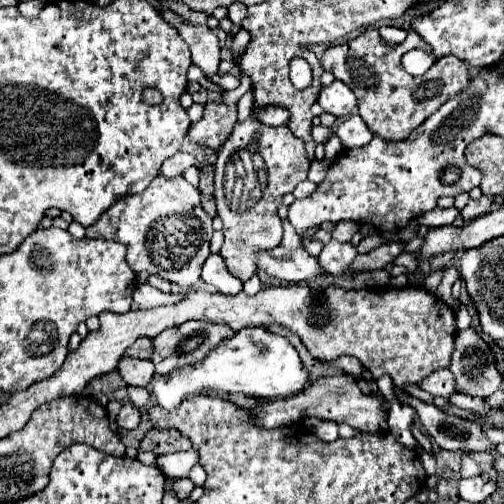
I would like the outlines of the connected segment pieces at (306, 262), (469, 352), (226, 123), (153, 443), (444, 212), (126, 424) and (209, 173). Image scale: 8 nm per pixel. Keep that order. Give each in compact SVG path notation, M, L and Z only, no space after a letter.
M277 245L257 257L257 269L283 281L309 281L321 275L317 259L311 257L301 245L297 249L283 249Z
M473 327L455 335L455 351L449 369L455 377L455 391L471 397L493 395L503 381L491 349Z
M207 103L203 117L197 123L189 125L187 135L191 143L217 151L231 135L235 123L237 123L237 105Z
M149 429L145 439L141 441L139 451L151 451L157 457L167 455L167 453L177 453L185 451L191 447L189 437L181 435L177 429Z
M435 207L433 211L427 211L427 213L421 213L417 217L417 221L421 225L427 225L427 227L445 227L445 225L453 225L455 219L457 219L459 211L455 207L449 207L449 209L441 209L441 207Z
M125 403L125 405L121 407L121 411L115 415L117 427L127 429L127 431L135 429L135 427L139 425L139 419L141 419L141 413L139 413L139 409L137 409L135 405L131 405L131 403Z
M203 165L199 175L201 175L201 191L213 195L213 165Z

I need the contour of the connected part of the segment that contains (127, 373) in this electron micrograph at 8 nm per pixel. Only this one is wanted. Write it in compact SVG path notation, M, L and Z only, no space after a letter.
M121 359L117 367L127 387L147 387L155 375L155 367L149 359Z

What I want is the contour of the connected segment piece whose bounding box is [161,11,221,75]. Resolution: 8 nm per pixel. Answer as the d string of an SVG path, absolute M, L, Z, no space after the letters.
M161 11L161 15L167 23L173 23L173 27L177 27L177 31L181 31L181 37L185 39L185 43L191 49L193 63L197 67L201 67L205 75L217 73L221 57L219 57L219 41L215 37L215 33L207 25L181 23L179 15L175 15L173 11Z

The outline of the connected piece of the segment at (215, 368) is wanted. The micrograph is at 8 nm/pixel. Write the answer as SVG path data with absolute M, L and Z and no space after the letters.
M247 327L241 329L233 339L223 341L207 355L205 361L193 367L173 369L169 375L153 379L153 397L163 409L177 407L185 395L203 393L205 387L227 393L243 393L259 399L277 399L301 393L317 377L319 373L307 371L295 347L291 347L281 335L273 335L263 327Z

